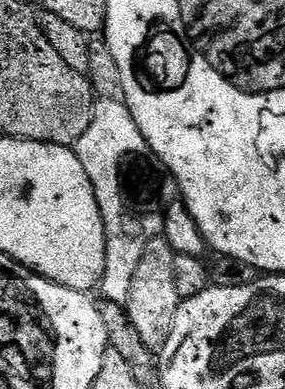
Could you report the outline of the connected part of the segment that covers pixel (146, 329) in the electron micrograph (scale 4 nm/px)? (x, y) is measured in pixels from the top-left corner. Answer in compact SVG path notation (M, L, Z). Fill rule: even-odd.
M163 236L149 239L145 252L141 254L141 263L137 263L137 271L133 271L133 283L129 287L129 295L125 302L127 315L145 347L152 351L162 351L169 339L169 331L173 331L173 319L179 310L180 297L173 280L173 263L175 262L173 247Z

